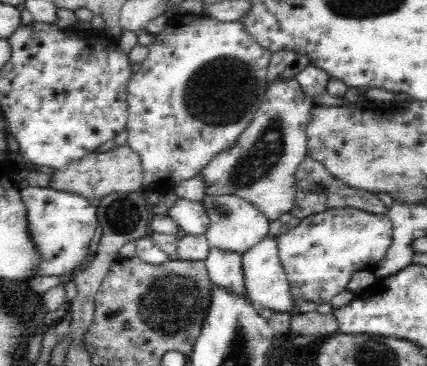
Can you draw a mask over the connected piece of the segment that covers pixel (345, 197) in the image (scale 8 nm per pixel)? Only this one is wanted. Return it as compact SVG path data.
M307 156L304 158L304 161L300 162L295 173L295 178L296 197L290 214L299 220L323 213L323 211L332 208L353 207L372 214L382 214L387 211L375 193L348 187L343 181L337 180L324 165L314 161L310 156Z

